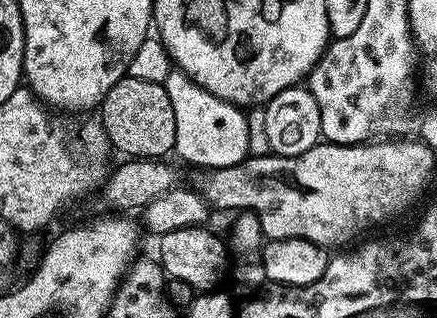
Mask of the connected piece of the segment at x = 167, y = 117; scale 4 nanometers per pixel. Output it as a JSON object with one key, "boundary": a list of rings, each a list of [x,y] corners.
{"boundary":[[[121,78],[104,96],[100,107],[100,121],[111,147],[127,159],[167,157],[176,144],[175,113],[163,83]]]}

